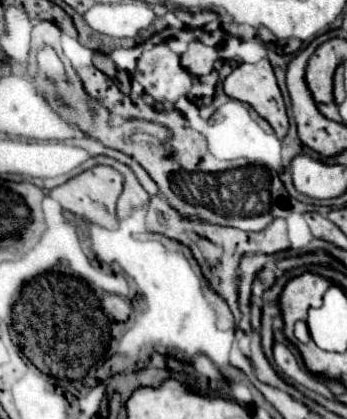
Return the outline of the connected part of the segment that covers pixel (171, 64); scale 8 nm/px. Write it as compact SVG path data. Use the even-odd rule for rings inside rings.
M155 44L137 60L135 80L157 104L175 104L181 96L189 94L193 76L181 68L175 52L165 44Z

